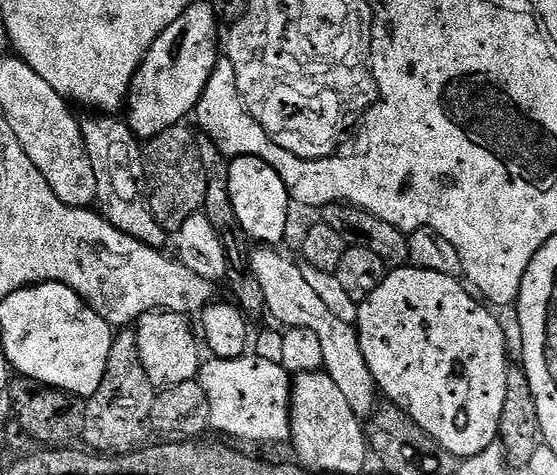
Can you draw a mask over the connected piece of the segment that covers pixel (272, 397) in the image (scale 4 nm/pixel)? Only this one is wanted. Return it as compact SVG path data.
M245 353L238 358L205 360L196 382L206 408L210 427L225 438L250 443L274 443L280 435L280 407L290 397L290 377L275 360Z

